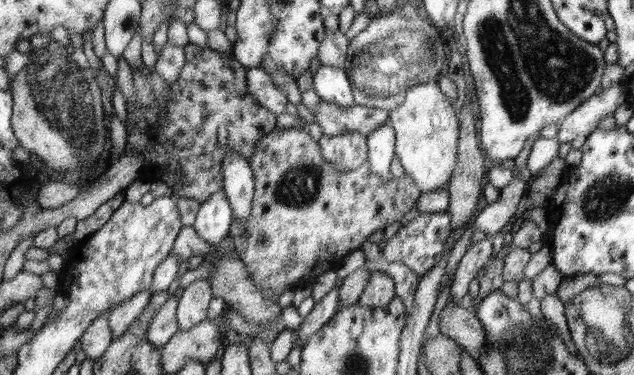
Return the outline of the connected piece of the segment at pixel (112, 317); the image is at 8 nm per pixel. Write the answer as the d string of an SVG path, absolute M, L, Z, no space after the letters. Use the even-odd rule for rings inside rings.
M149 290L144 291L134 298L122 302L121 305L114 306L106 313L114 338L120 337L136 319L139 319L139 316L145 311L150 297Z

